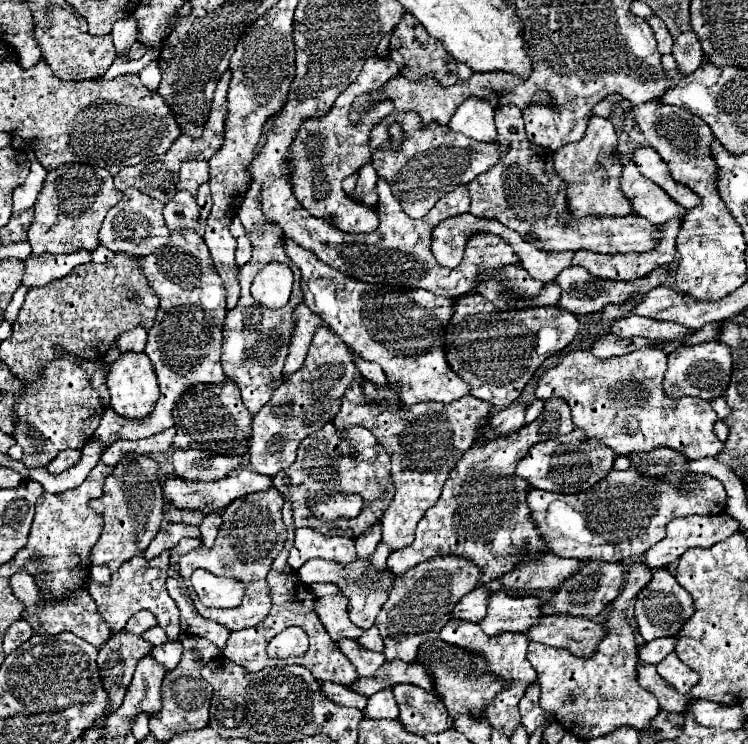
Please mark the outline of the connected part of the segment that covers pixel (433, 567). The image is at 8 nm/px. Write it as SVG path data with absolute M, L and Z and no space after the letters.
M436 556L424 564L416 564L404 572L404 576L394 576L394 584L388 590L388 600L376 616L374 626L380 630L384 640L386 660L414 662L418 646L424 640L438 638L444 624L450 620L454 604L470 590L476 588L480 580L480 566L464 556Z

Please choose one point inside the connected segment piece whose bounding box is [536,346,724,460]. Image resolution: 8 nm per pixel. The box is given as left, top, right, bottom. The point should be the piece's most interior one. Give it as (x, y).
(620, 401)

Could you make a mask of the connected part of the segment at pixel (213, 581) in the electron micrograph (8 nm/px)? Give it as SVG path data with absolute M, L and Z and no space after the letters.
M196 570L192 574L192 586L207 607L233 608L243 599L244 583L234 578L212 576L212 572Z

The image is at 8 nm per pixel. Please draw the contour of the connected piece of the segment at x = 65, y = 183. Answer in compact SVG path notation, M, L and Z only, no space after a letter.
M60 164L48 172L44 188L34 204L34 220L28 230L32 254L68 254L78 248L96 250L98 230L106 212L118 204L122 192L112 186L112 174L106 168L88 164Z

